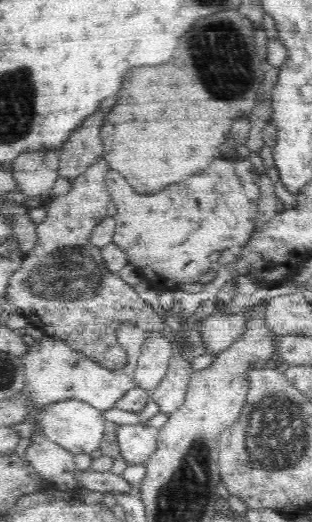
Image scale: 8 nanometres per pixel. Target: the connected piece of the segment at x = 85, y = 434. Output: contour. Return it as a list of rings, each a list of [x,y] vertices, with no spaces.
[[[66,399],[58,401],[50,406],[43,413],[38,415],[41,423],[41,433],[50,442],[57,443],[65,450],[75,455],[77,453],[92,453],[100,447],[102,436],[104,435],[104,419],[102,411],[92,407],[88,403],[77,399]]]

